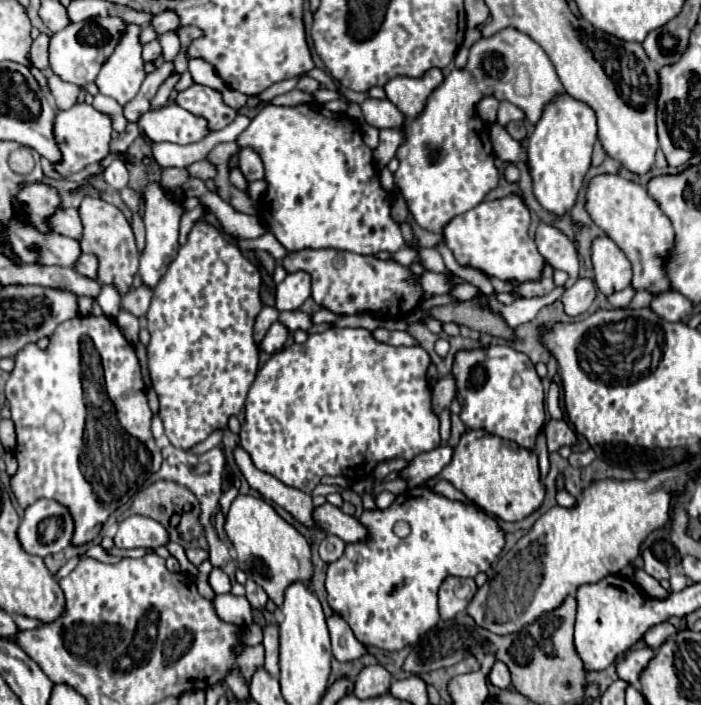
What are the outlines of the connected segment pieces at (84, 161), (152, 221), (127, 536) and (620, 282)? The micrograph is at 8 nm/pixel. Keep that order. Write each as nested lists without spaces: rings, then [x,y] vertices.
[[[76,103],[68,111],[58,111],[58,115],[54,119],[54,139],[56,139],[56,145],[62,153],[62,159],[60,159],[60,163],[54,163],[54,169],[60,175],[70,177],[72,173],[82,171],[84,167],[98,163],[100,159],[104,159],[108,155],[110,133],[112,133],[110,119],[104,113],[96,111],[92,105]]]
[[[158,181],[146,183],[146,187],[142,189],[142,195],[144,195],[144,217],[142,219],[146,225],[146,247],[140,255],[140,277],[144,285],[154,287],[164,275],[164,271],[168,271],[172,259],[176,257],[178,229],[180,229],[180,221],[186,209],[182,201],[172,201]]]
[[[132,515],[118,525],[118,533],[114,535],[114,545],[118,549],[134,549],[134,547],[160,547],[168,543],[166,529],[150,517]]]
[[[606,235],[598,237],[592,245],[592,265],[594,281],[604,295],[622,291],[632,281],[632,265],[628,263],[628,257]]]

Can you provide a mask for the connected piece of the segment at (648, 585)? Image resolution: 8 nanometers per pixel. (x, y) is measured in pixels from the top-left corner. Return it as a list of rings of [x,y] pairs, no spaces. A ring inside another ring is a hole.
[[[636,568],[634,571],[634,578],[649,597],[664,599],[669,595],[668,591],[660,585],[659,581],[652,578],[644,570]]]

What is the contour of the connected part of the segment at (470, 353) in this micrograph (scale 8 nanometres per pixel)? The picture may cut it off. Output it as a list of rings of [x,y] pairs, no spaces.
[[[508,345],[460,349],[454,355],[452,377],[456,379],[456,399],[462,407],[460,419],[468,429],[486,429],[524,449],[534,449],[546,421],[546,411],[542,381],[526,353]]]

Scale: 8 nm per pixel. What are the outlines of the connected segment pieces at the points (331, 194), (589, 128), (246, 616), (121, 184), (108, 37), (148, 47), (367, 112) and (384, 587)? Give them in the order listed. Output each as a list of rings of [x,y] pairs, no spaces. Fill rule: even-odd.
[[[268,103],[238,137],[238,145],[252,147],[262,157],[268,191],[260,205],[260,217],[288,251],[332,247],[374,255],[378,251],[394,253],[404,245],[402,231],[390,217],[392,195],[380,185],[378,169],[372,163],[372,149],[364,145],[360,129],[344,113],[332,113],[320,103],[304,103],[298,107]]]
[[[558,93],[544,105],[542,117],[536,123],[534,133],[528,137],[528,167],[534,181],[534,195],[544,209],[554,211],[556,215],[572,209],[590,167],[596,139],[596,113],[586,103],[572,99],[568,93]]]
[[[226,593],[226,595],[216,595],[212,603],[216,609],[216,615],[222,621],[242,629],[252,625],[252,607],[246,597],[236,597],[232,593]]]
[[[114,159],[114,161],[106,167],[106,171],[102,173],[102,177],[104,177],[104,181],[106,181],[110,187],[122,191],[122,189],[126,187],[126,183],[128,183],[128,171],[126,171],[124,161]]]
[[[94,17],[82,23],[70,23],[66,29],[50,37],[50,69],[62,81],[86,85],[92,83],[102,67],[102,63],[112,55],[120,33],[124,31],[124,21],[118,17]]]
[[[154,39],[154,41],[144,45],[144,51],[142,51],[144,61],[156,61],[160,55],[162,55],[162,45],[160,45],[158,39]]]
[[[368,97],[360,107],[362,107],[366,123],[370,123],[376,129],[402,125],[404,115],[388,99],[370,99]]]
[[[424,485],[406,489],[384,511],[364,511],[358,521],[368,527],[368,539],[364,543],[348,543],[344,555],[328,565],[328,603],[332,611],[350,625],[360,643],[386,651],[400,651],[406,645],[416,643],[426,631],[430,631],[438,623],[438,589],[446,577],[476,577],[480,571],[486,571],[492,565],[492,561],[500,555],[504,547],[504,531],[498,527],[496,519],[488,517],[482,509],[474,505],[450,501]],[[398,519],[406,519],[410,523],[412,531],[406,539],[398,539],[392,533],[392,525]]]

